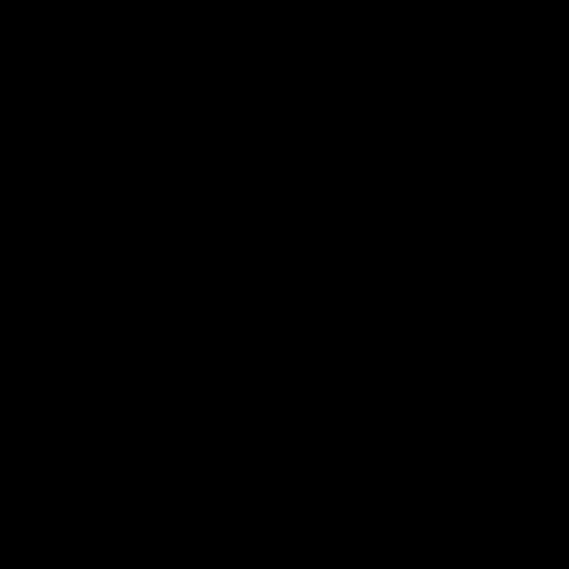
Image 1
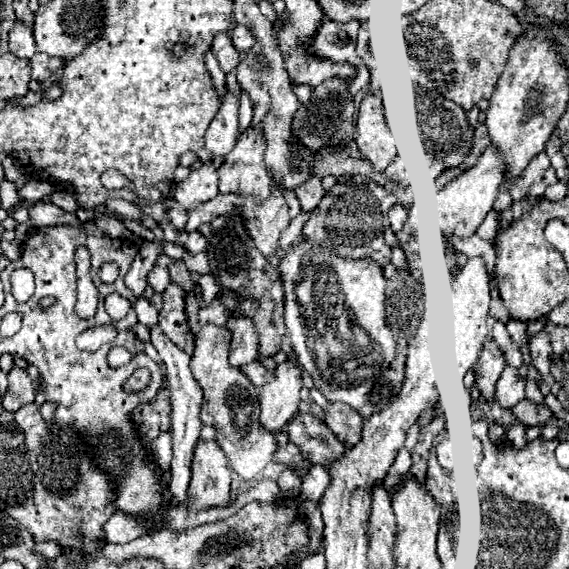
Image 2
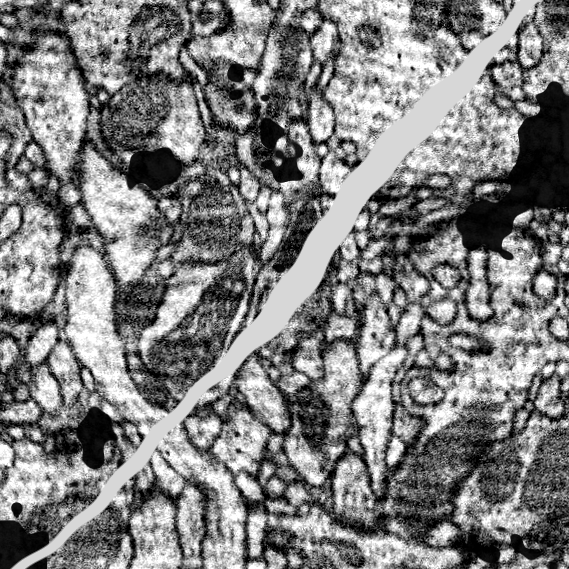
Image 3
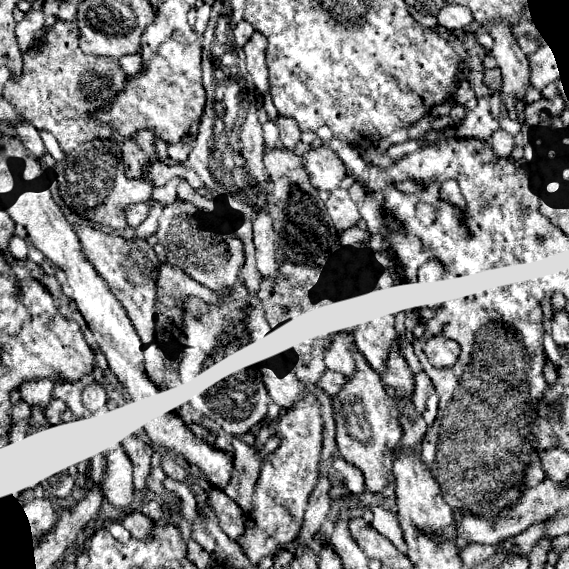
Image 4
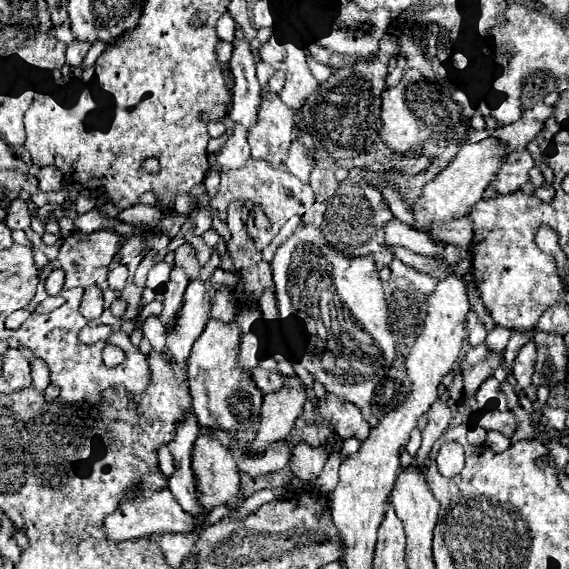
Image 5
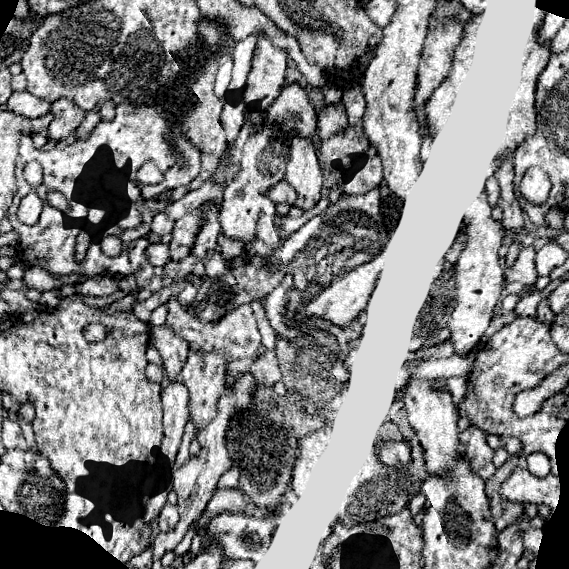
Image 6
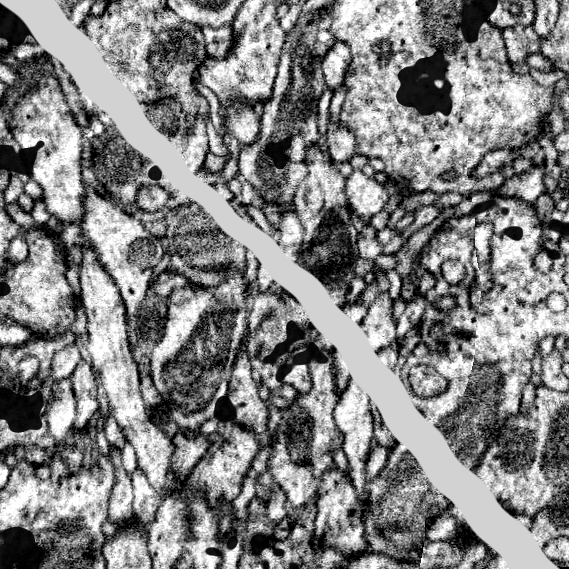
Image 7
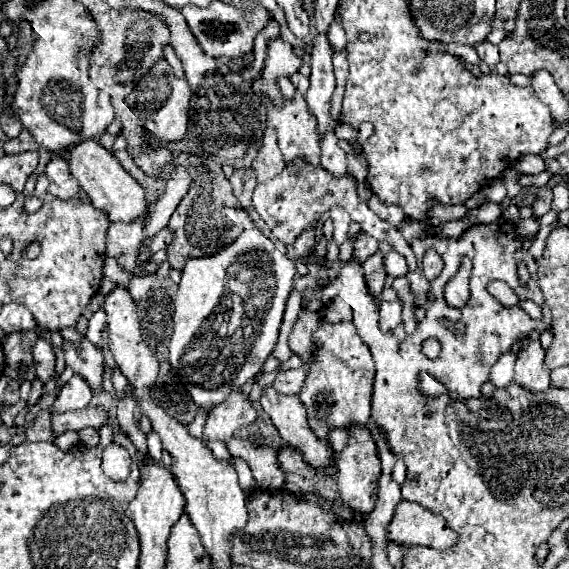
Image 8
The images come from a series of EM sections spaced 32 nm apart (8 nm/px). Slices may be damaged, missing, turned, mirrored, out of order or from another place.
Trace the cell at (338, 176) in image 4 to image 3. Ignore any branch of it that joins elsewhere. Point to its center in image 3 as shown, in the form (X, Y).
(334, 176)

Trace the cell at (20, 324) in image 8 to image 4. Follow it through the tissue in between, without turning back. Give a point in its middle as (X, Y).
(34, 391)

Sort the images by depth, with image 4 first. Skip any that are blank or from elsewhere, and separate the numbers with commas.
4, 7, 3, 2, 6, 5, 8

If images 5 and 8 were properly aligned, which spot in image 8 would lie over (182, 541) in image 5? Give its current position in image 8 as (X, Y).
(391, 550)

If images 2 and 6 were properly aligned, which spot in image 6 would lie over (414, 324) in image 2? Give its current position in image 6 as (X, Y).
(450, 293)

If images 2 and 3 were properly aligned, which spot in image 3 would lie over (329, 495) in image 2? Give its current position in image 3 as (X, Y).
(236, 496)

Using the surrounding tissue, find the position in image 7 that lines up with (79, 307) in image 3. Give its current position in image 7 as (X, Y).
(98, 326)

